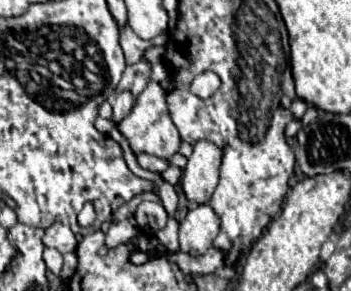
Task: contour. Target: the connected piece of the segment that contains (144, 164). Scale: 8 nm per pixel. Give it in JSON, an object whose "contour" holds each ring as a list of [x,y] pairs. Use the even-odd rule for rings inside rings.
{"contour":[[[139,154],[137,156],[137,160],[139,160],[139,166],[141,168],[145,168],[145,170],[151,170],[151,172],[165,172],[165,168],[169,166],[169,162],[167,160],[161,160],[161,158],[157,158],[157,156],[151,156],[151,154]]]}

